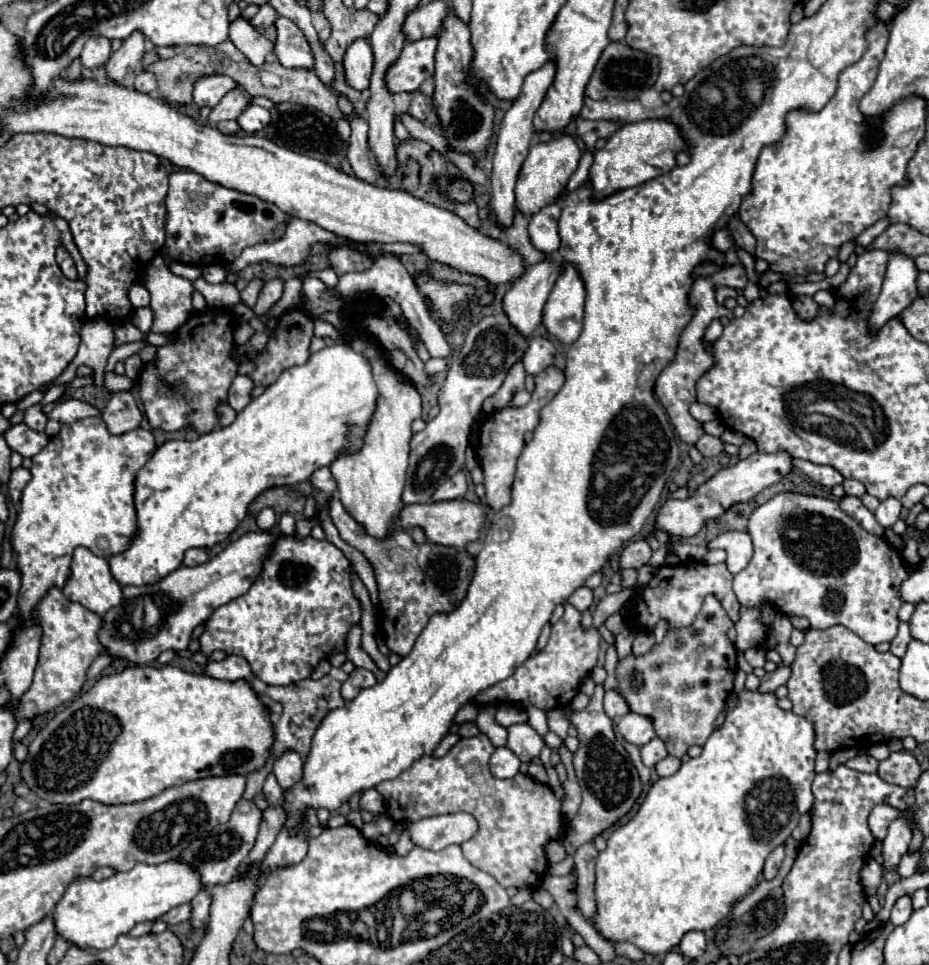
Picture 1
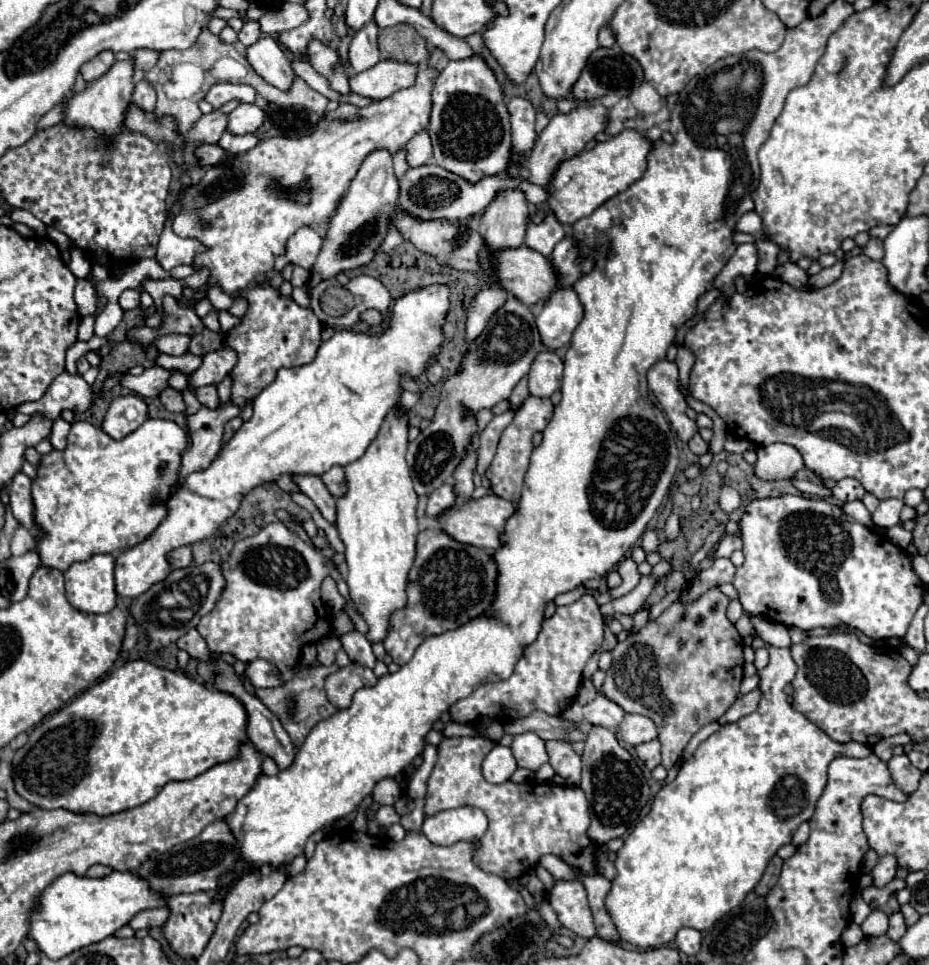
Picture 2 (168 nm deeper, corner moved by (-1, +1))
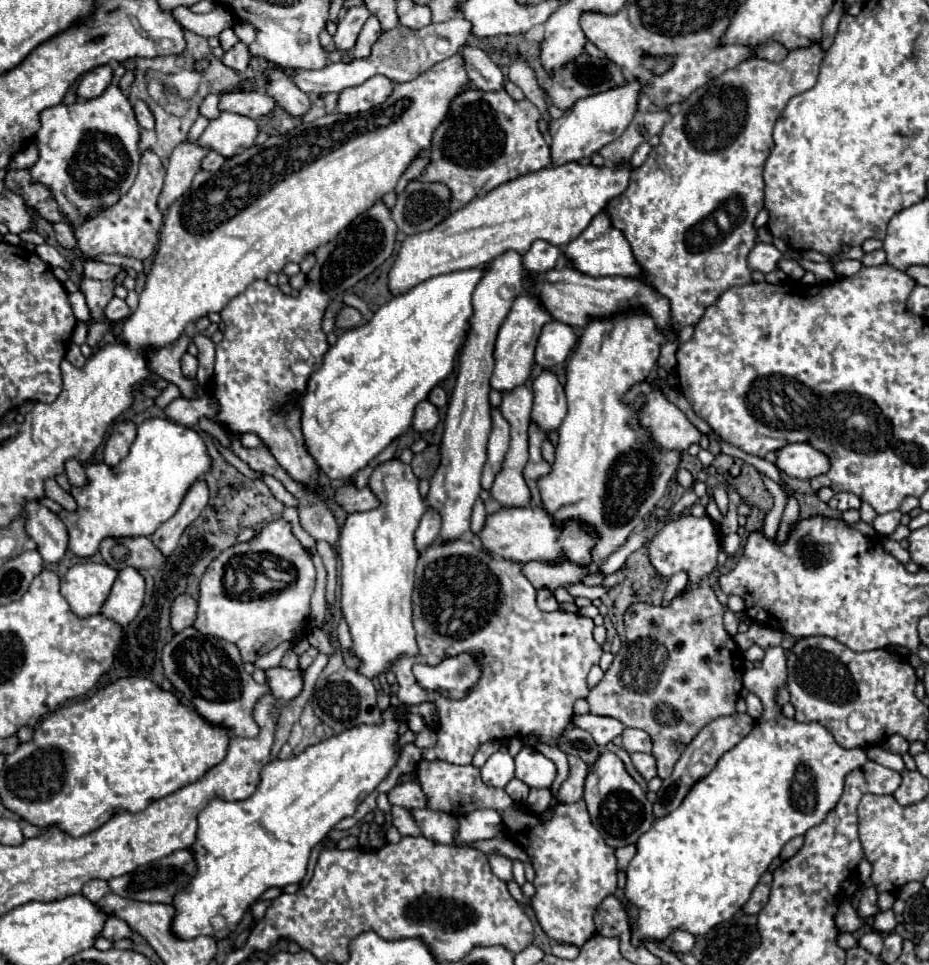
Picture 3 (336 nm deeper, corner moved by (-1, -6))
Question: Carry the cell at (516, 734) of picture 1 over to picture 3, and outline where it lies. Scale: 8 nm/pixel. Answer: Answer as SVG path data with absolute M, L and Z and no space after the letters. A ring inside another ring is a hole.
M521 748L515 756L515 778L525 782L529 788L549 788L555 776L555 764L531 748Z

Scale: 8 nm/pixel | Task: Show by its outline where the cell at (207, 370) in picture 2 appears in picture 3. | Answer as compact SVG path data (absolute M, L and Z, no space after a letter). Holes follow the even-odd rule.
M169 384L163 392L161 392L161 396L155 400L155 404L159 406L159 408L165 408L169 402L173 402L175 398L179 398L181 396L181 392L179 392L179 388L175 386L175 384Z

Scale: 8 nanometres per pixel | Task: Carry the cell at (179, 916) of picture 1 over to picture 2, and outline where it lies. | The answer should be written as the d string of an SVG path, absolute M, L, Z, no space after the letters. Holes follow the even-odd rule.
M161 907L161 909L145 909L141 913L137 913L137 917L133 917L133 921L129 921L129 925L133 929L149 929L149 927L161 927L167 923L171 909Z

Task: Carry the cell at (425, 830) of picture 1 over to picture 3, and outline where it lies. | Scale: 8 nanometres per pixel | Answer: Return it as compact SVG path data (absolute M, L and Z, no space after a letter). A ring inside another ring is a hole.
M475 810L459 820L457 842L469 844L501 836L505 836L505 822L497 810Z

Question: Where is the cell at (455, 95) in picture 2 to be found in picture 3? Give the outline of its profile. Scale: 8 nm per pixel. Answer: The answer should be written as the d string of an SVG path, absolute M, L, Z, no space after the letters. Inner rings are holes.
M467 88L455 102L453 108L449 110L449 116L441 122L441 126L433 134L433 144L431 144L431 154L429 154L429 164L421 176L415 180L421 182L441 182L449 188L451 192L451 202L449 202L449 214L461 210L469 200L477 196L485 196L493 188L515 180L523 174L549 168L551 166L551 152L549 144L545 142L545 136L539 132L537 122L541 120L539 110L527 100L513 100L505 90L501 92L483 92L477 88Z

